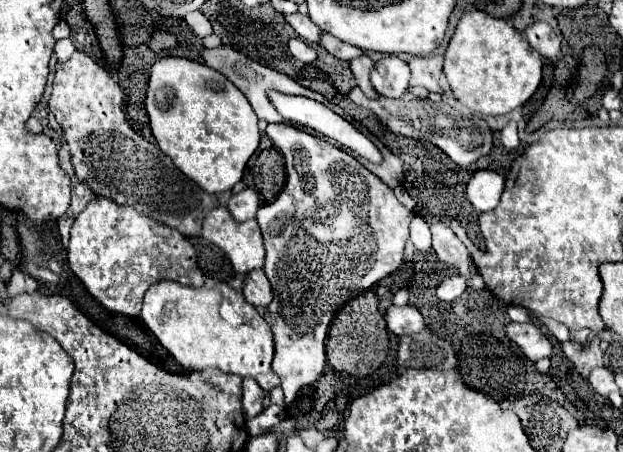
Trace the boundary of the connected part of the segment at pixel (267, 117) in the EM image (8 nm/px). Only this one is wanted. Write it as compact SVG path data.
M231 47L205 49L205 51L201 51L201 55L203 55L203 59L205 59L205 63L207 63L209 67L213 67L213 69L219 71L219 73L223 73L223 75L249 99L249 103L251 103L253 111L257 113L257 117L263 119L263 121L267 121L267 123L281 123L281 115L277 113L277 109L273 107L271 99L267 97L267 91L269 91L269 89L275 89L275 91L287 93L287 95L303 95L303 97L309 97L309 99L315 99L315 101L327 105L327 107L331 107L331 109L337 107L337 105L333 105L331 101L327 101L321 93L315 93L315 91L299 85L297 81L293 81L293 79L291 79L289 75L285 75L285 73L279 73L279 71L269 69L269 67L265 67L265 65L259 65L257 61L251 61L249 57L237 55L237 51L233 51Z

